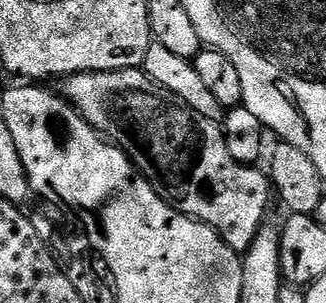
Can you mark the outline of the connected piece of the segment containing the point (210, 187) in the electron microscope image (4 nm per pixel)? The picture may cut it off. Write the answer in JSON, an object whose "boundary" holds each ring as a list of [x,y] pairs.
{"boundary":[[[144,68],[72,73],[60,85],[61,96],[77,108],[92,129],[96,129],[105,140],[119,146],[131,158],[137,172],[153,184],[153,190],[172,209],[210,225],[237,253],[245,254],[251,243],[255,243],[255,235],[259,235],[259,231],[266,224],[269,200],[272,202],[275,194],[268,176],[262,170],[260,173],[260,168],[240,165],[238,161],[231,159],[231,151],[227,151],[224,128],[218,122],[199,115],[199,111],[183,103],[179,95],[152,81],[145,74]]]}

